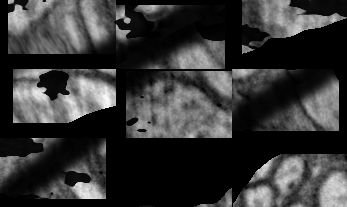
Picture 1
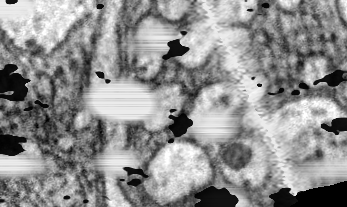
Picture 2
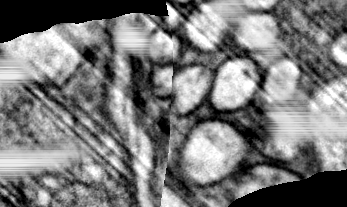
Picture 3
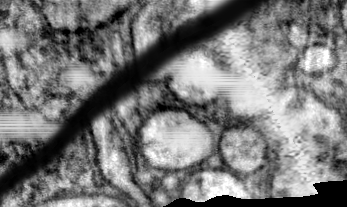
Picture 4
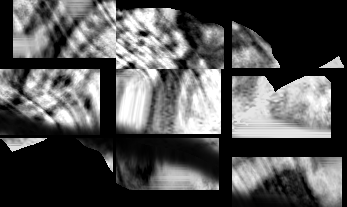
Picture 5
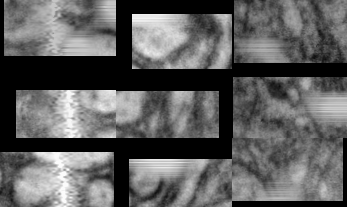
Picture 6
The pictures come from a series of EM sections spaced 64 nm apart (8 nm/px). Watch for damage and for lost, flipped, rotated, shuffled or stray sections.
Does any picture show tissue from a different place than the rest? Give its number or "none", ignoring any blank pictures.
5

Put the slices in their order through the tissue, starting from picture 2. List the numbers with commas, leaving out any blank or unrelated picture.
2, 3, 6, 1, 4

